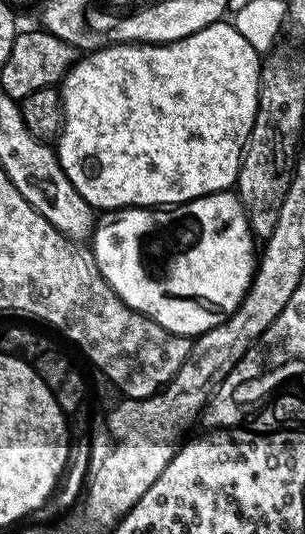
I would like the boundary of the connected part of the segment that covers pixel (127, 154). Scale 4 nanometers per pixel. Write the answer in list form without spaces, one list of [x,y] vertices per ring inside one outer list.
[[[220,20],[212,26],[201,28],[201,32],[193,32],[193,36],[185,36],[176,42],[124,42],[95,48],[87,53],[80,57],[61,83],[63,131],[57,139],[57,153],[65,176],[69,176],[73,188],[77,188],[81,196],[85,196],[85,200],[94,210],[114,212],[132,208],[179,206],[182,202],[197,200],[201,196],[230,191],[238,183],[243,149],[249,140],[249,132],[253,128],[253,120],[259,107],[261,54],[241,36],[235,25],[230,21]]]

